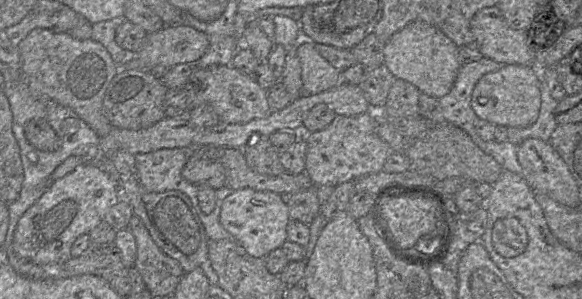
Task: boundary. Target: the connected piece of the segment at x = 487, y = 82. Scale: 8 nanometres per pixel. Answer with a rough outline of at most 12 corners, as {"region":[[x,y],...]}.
{"region":[[508,64],[483,75],[471,107],[494,125],[538,118],[538,68]]}

